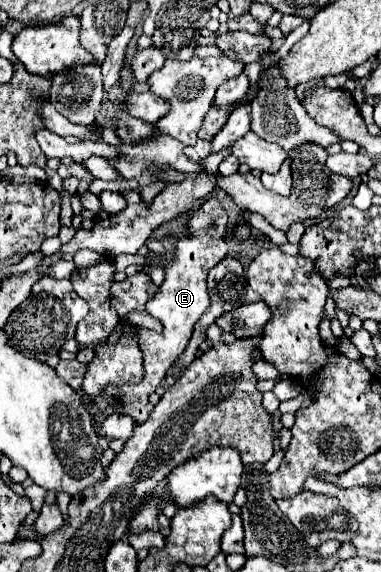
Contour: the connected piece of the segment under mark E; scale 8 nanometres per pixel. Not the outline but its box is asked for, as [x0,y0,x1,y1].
[103,198,227,422]

